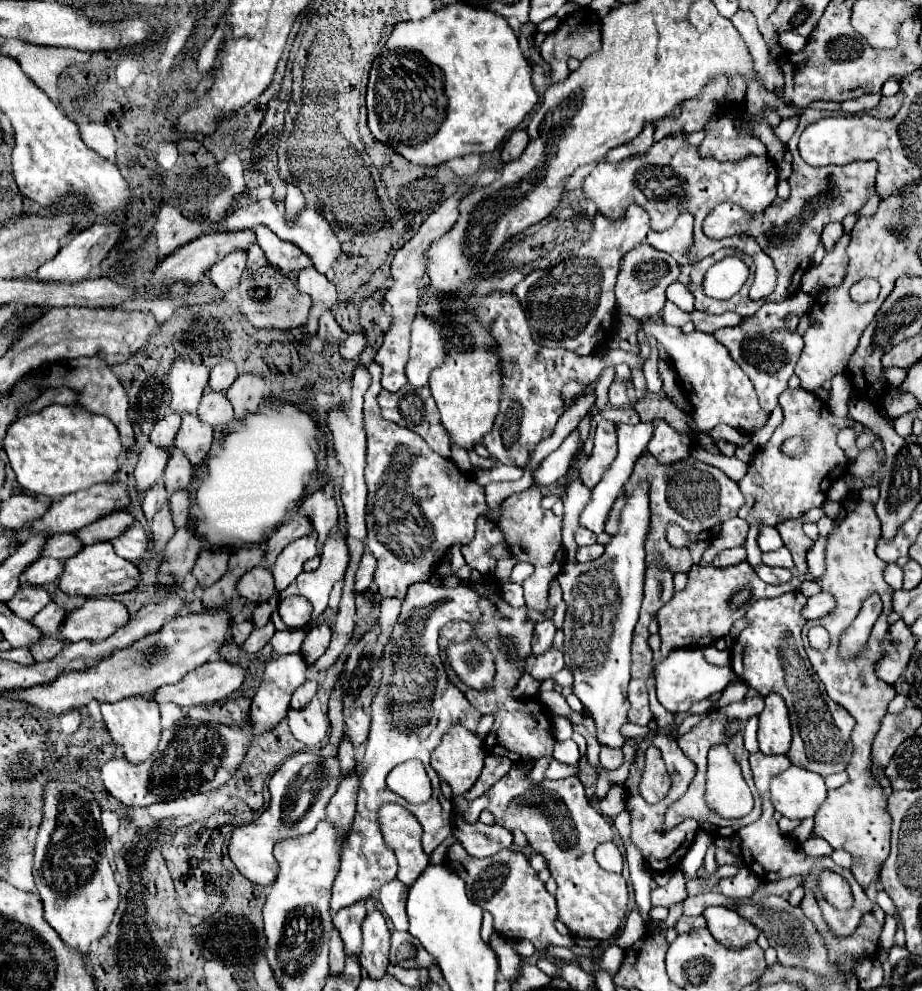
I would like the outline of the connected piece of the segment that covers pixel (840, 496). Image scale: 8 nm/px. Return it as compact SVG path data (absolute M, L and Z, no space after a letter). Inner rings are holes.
M841 478L841 480L837 480L831 488L829 488L829 492L827 492L827 498L829 500L845 500L845 494L847 494L847 484L845 484L845 478Z

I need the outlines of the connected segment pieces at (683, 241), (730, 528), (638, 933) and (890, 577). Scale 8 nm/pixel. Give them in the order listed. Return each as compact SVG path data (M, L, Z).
M685 212L683 216L679 216L673 228L665 232L651 230L647 234L647 244L653 244L657 250L669 254L687 254L687 248L691 244L691 232L693 232L693 216Z
M738 516L725 521L711 546L703 554L700 565L711 565L715 556L724 549L743 545L746 541L749 524Z
M635 906L627 916L625 930L615 940L611 940L611 944L619 946L619 948L627 948L627 946L635 944L643 934L645 934L645 924L643 924L643 918L639 914L639 908Z
M889 562L887 564L887 568L885 568L885 582L893 588L893 590L901 590L903 584L903 570L893 562Z

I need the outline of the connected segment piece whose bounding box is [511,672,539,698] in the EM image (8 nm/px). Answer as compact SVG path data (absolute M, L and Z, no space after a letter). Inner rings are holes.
M523 674L521 676L521 682L517 684L517 690L515 692L511 692L511 694L517 694L517 698L529 698L529 696L533 696L535 692L539 690L539 682L535 682L533 678L531 678L531 674Z

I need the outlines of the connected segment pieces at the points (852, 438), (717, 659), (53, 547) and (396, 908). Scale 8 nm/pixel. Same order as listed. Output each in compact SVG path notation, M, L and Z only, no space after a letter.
M847 428L845 432L839 432L839 436L837 436L837 442L839 442L839 446L843 448L843 452L847 456L847 464L853 464L857 460L859 452L861 452L857 448L857 438L859 438L859 434L853 428Z
M709 646L709 648L705 648L703 652L705 652L707 662L717 664L717 666L731 666L731 652L729 652L729 650L719 652L719 650L715 650L715 646Z
M57 534L57 536L47 538L45 546L41 548L41 556L67 560L73 554L77 554L81 548L83 548L81 542L77 538L73 538L73 534Z
M395 878L395 880L387 882L381 888L381 894L379 894L383 910L389 916L395 930L407 930L407 926L409 926L407 914L405 914L405 894L407 894L407 890L409 888Z

